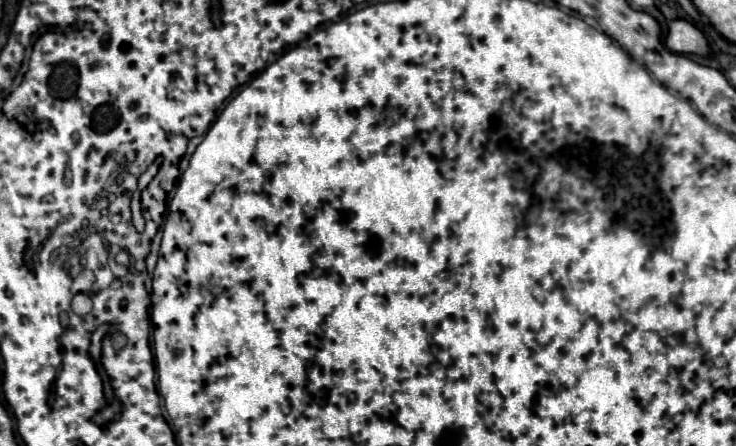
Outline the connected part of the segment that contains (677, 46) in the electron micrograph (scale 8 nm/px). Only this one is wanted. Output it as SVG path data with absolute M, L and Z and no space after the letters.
M671 20L665 46L679 54L707 54L709 44L705 36L685 20Z

